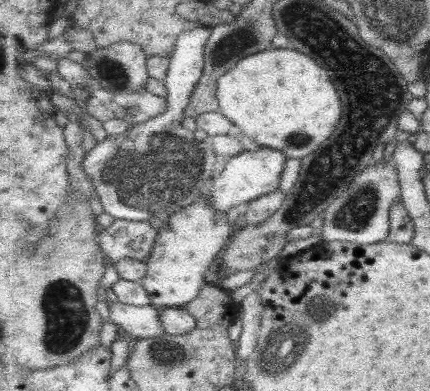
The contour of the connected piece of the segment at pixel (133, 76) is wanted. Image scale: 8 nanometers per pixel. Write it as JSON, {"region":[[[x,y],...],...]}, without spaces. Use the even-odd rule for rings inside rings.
{"region":[[[124,40],[91,52],[84,64],[107,91],[130,93],[147,87],[147,58],[141,45]]]}

